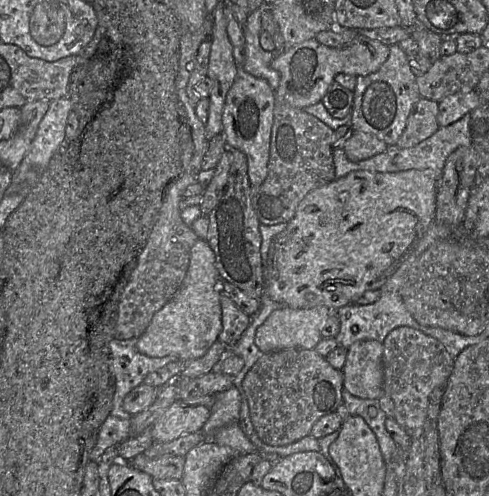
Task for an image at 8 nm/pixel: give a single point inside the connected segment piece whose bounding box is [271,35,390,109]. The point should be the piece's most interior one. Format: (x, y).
(306, 70)

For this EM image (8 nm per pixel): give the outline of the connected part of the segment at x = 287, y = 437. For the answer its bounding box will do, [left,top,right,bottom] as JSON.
[241,348,343,446]

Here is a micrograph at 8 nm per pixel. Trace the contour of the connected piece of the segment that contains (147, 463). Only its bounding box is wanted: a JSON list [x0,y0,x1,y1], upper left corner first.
[128,453,185,480]

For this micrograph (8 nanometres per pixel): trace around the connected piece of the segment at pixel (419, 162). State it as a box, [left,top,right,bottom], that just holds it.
[333,113,472,182]

